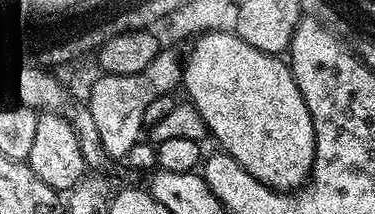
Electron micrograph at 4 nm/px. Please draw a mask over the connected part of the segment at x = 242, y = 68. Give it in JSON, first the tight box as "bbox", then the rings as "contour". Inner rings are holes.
{"bbox":[184,31,314,193],"contour":[[[209,31],[207,34],[201,35],[198,40],[198,45],[195,46],[190,61],[184,64],[184,89],[186,88],[187,94],[190,95],[187,97],[200,110],[209,135],[211,137],[215,136],[222,143],[219,145],[226,153],[236,162],[240,162],[243,170],[248,174],[252,174],[252,178],[256,178],[261,184],[267,184],[268,187],[280,192],[293,193],[295,190],[301,189],[311,179],[314,170],[314,120],[310,116],[308,106],[296,86],[294,76],[290,72],[289,63],[277,55],[256,50],[256,46],[248,46],[248,42],[241,40],[233,31]]]}

